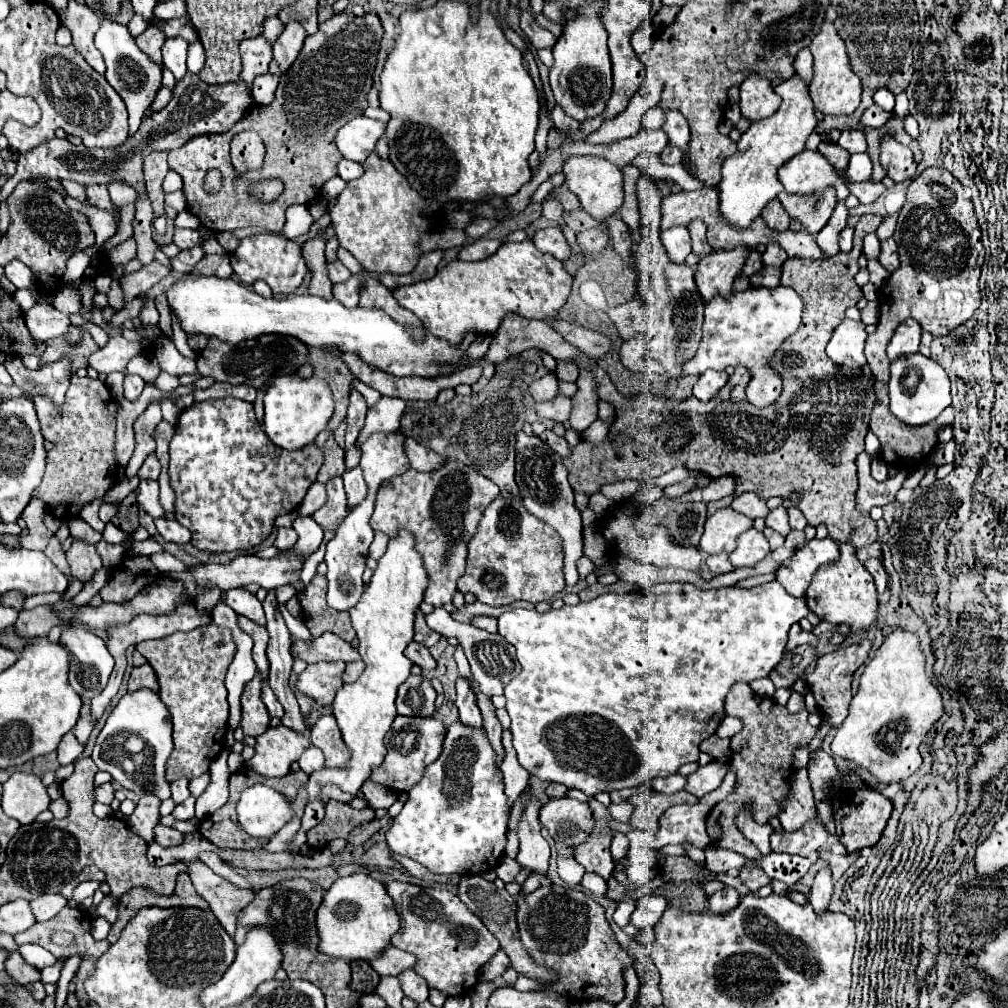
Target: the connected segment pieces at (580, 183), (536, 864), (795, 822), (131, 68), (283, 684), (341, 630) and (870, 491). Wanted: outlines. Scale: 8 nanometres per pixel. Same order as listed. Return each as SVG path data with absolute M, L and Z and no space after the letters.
M569 157L565 167L565 185L577 195L581 207L597 221L603 221L619 211L623 205L623 175L613 163L599 157Z
M525 789L523 795L529 795L529 801L517 825L517 837L519 837L517 861L521 863L523 869L529 869L531 873L547 873L549 843L541 837L541 825L539 825L541 801L531 793L531 789Z
M805 767L795 771L791 787L793 787L793 795L789 795L789 803L781 803L779 821L781 821L783 831L797 831L809 821L821 823L813 789L811 789L811 781L807 777Z
M103 21L101 29L95 35L95 45L101 51L107 71L105 71L105 79L109 81L109 85L121 95L121 99L125 101L125 107L129 111L129 135L133 135L143 117L147 107L155 101L157 91L161 89L161 73L163 67L153 63L135 43L135 39L129 35L129 29L117 21Z
M275 589L267 591L267 597L263 601L263 607L265 607L265 615L267 615L267 631L269 631L269 647L267 647L267 657L269 657L269 663L271 663L271 669L269 669L269 687L273 689L273 693L277 695L279 703L283 705L285 709L285 715L281 717L281 723L289 729L295 729L299 733L305 733L307 727L305 727L305 721L303 721L303 715L299 711L299 703L295 699L295 693L291 691L289 687L289 677L291 677L291 669L293 669L293 657L291 657L291 633L283 621L283 615L277 611L277 599L275 599Z
M315 573L311 583L299 593L299 603L303 609L303 623L307 625L313 637L323 635L325 631L331 631L345 641L353 641L355 631L351 627L349 613L331 609L325 601L325 591L327 591L325 575Z
M861 453L857 457L857 467L859 467L859 491L857 491L857 507L861 511L871 511L871 507L883 507L891 503L901 489L907 478L907 471L901 469L895 477L879 483L871 477L869 473L871 457L867 453Z

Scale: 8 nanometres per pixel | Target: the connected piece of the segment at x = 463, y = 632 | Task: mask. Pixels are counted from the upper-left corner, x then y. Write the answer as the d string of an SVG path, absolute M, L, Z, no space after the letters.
M441 607L441 609L433 609L433 613L425 615L427 625L437 631L443 637L457 637L457 641L461 643L465 657L471 665L471 673L473 673L473 681L477 683L477 687L481 689L481 693L493 697L493 695L503 695L505 685L517 675L517 671L521 671L521 665L517 663L515 657L515 647L511 643L507 643L499 633L487 633L481 631L473 625L467 623L457 623L451 619L451 615Z

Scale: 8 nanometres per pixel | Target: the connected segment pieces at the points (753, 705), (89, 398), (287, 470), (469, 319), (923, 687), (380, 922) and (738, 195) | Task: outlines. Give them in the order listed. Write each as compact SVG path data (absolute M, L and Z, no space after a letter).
M735 683L731 687L729 695L725 697L725 713L739 717L745 725L743 731L731 739L731 767L737 773L739 785L731 795L727 795L711 809L711 813L707 815L707 833L711 845L737 851L747 859L757 859L761 857L759 849L737 829L737 811L745 803L753 805L753 819L757 823L767 823L779 813L779 803L785 801L789 793L789 777L793 775L793 751L799 745L809 743L815 737L817 729L809 725L805 709L797 715L791 715L785 707L773 703L771 699L755 695L747 683Z
M71 377L69 389L65 393L65 403L61 407L57 407L57 403L53 403L49 397L45 395L35 395L33 397L35 407L37 407L37 415L41 421L41 431L43 437L47 441L53 441L55 447L47 453L47 469L45 469L45 477L43 483L35 489L33 497L41 499L53 517L57 519L73 519L79 517L81 509L95 501L95 499L103 499L103 495L113 487L115 483L115 475L117 475L117 463L113 457L113 449L115 449L115 413L117 413L117 401L113 397L113 393L109 391L109 387L105 387L105 383L101 383L99 379L91 379L91 377Z
M235 397L193 403L185 409L175 425L169 455L169 477L175 491L175 519L193 533L191 545L209 553L251 549L263 543L273 531L273 521L301 505L305 491L313 485L317 471L323 465L323 453L315 443L295 451L275 447L257 423L253 405Z
M525 239L521 243L501 245L499 251L495 255L487 257L485 261L467 263L467 261L455 259L455 261L447 263L441 271L437 271L435 277L413 283L413 285L395 287L395 289L391 289L391 293L399 301L399 305L413 311L435 337L447 339L449 343L457 345L463 341L463 335L467 331L473 331L477 335L479 333L493 335L497 331L497 327L501 325L501 319L505 319L505 315L509 315L509 311L517 313L521 317L527 317L527 319L555 319L559 309L565 305L565 301L571 293L571 283L573 283L573 277L565 271L561 261L557 261L549 253L541 253L535 245L529 243L529 239Z
M895 629L867 663L859 679L859 691L851 699L849 715L837 729L831 751L869 769L881 783L903 781L921 767L919 745L943 713L941 693L925 673L919 635Z
M357 873L351 877L339 877L325 893L321 907L317 909L317 949L327 957L351 961L373 961L391 945L391 937L399 931L399 915L393 907L393 899L385 887L369 875Z
M797 73L789 81L779 83L773 91L781 97L779 111L759 123L753 123L749 131L741 135L735 155L731 155L721 169L721 215L737 227L749 227L751 221L761 215L761 209L783 191L783 185L777 179L777 169L781 163L805 149L805 141L817 125L815 107L809 99L809 85Z

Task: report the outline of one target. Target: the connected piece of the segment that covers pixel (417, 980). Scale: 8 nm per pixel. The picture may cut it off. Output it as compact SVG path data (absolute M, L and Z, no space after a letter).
M409 969L403 971L399 981L401 981L405 997L409 997L409 999L413 999L417 1003L423 1003L429 997L429 987L427 987L425 979L419 977L415 971L409 971Z

